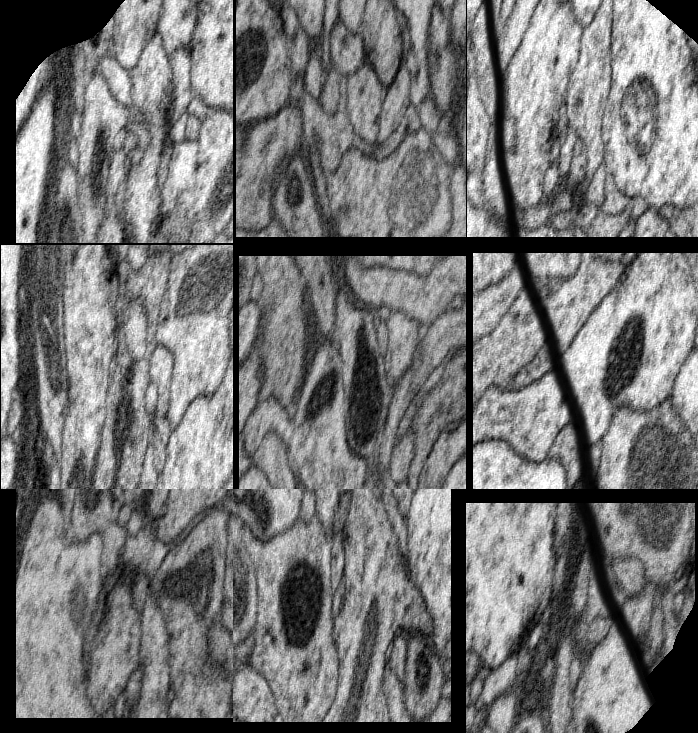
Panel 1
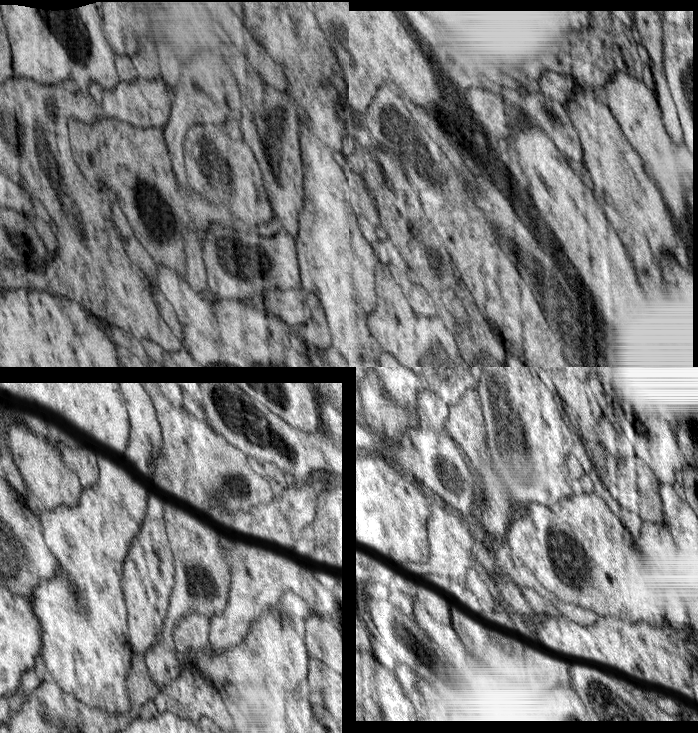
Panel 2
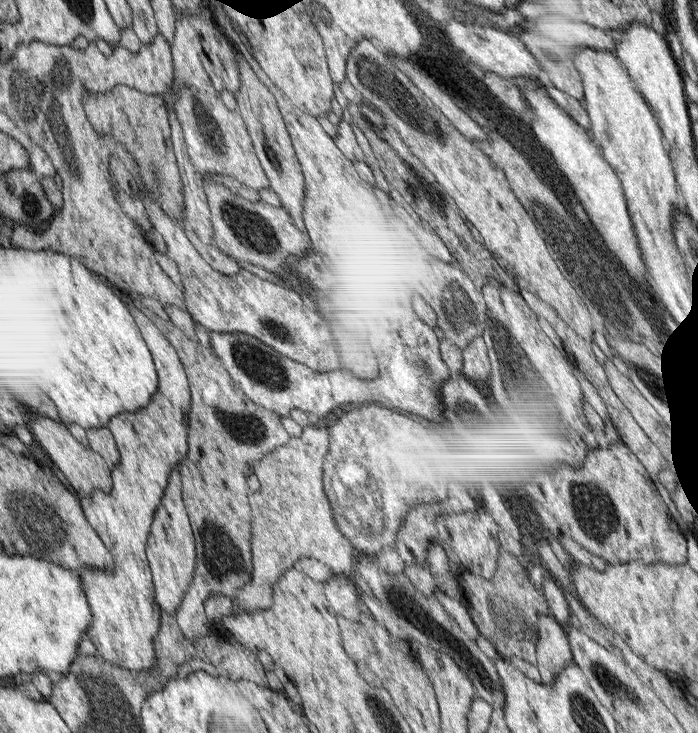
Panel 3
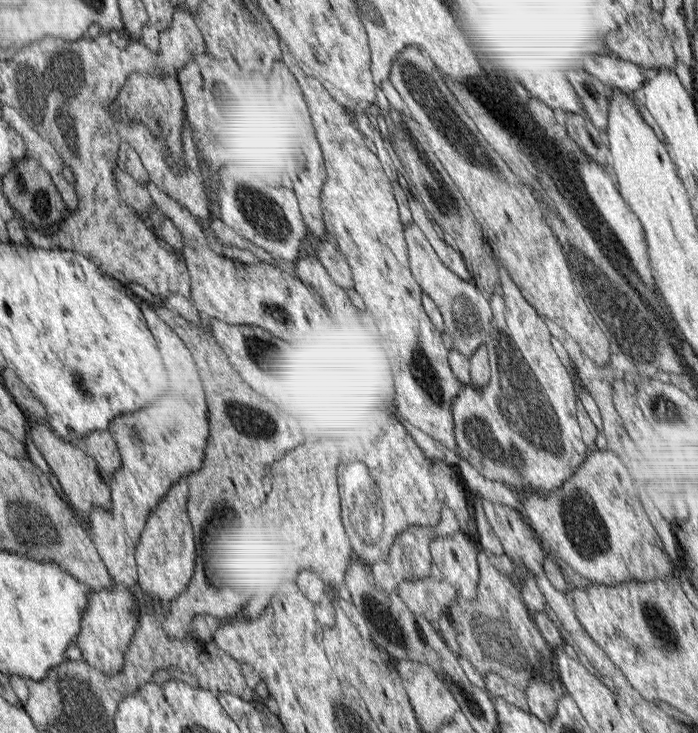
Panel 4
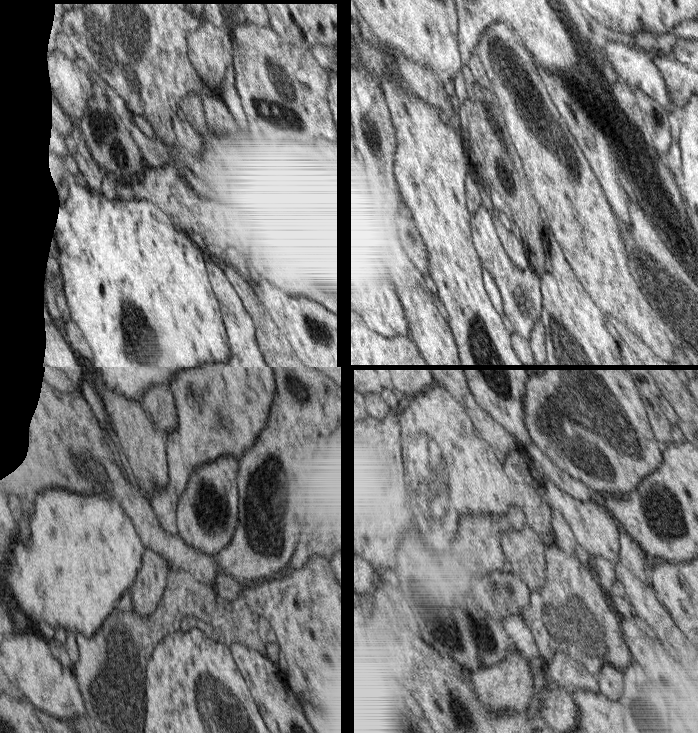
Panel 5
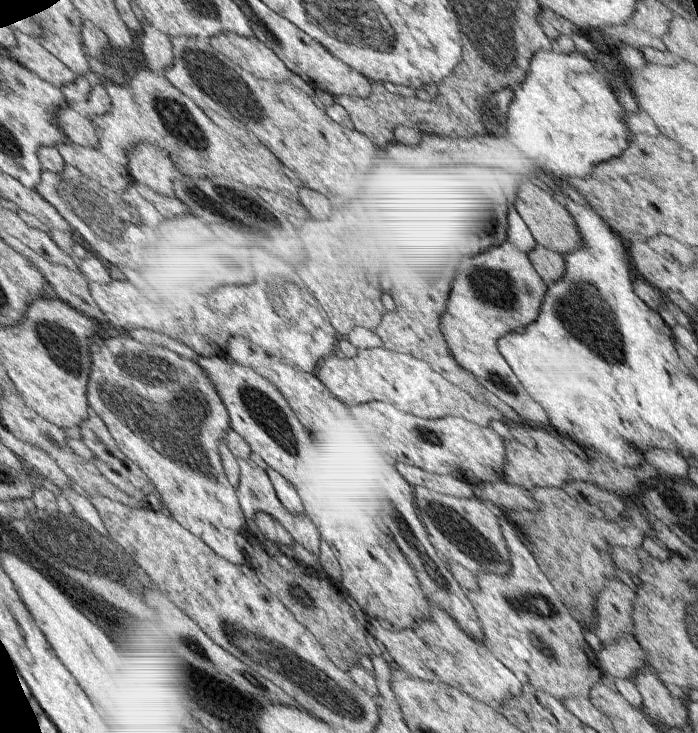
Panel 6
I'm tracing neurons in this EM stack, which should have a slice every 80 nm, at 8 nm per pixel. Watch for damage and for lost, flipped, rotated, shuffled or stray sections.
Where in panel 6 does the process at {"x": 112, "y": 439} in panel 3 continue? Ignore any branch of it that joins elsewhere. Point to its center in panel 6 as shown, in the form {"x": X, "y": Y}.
{"x": 549, "y": 266}

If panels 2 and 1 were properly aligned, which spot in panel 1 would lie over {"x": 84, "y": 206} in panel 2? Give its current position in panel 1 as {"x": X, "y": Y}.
{"x": 353, "y": 662}

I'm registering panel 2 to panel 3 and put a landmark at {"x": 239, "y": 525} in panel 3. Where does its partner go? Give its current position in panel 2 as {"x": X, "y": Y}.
{"x": 220, "y": 550}

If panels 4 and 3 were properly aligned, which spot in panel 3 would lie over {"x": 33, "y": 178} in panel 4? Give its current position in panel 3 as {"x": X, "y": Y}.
{"x": 19, "y": 175}

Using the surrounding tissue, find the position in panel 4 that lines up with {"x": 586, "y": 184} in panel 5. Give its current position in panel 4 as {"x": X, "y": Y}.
{"x": 519, "y": 196}

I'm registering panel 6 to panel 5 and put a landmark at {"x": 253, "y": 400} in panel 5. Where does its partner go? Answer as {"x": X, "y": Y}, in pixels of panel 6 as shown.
{"x": 464, "y": 314}

